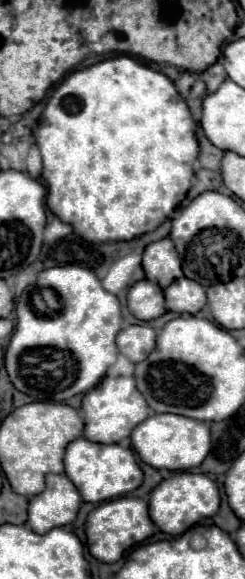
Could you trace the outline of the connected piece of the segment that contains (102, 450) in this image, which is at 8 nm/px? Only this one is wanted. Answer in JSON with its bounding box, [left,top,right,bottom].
[64,438,142,502]

